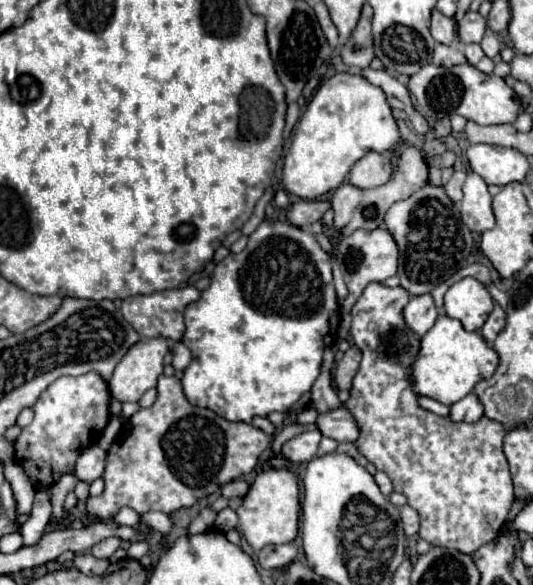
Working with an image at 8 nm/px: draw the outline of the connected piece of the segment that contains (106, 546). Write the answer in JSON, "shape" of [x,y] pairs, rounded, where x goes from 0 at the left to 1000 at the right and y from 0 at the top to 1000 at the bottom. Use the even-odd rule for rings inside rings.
{"shape":[[[201,918],[197,925],[186,925],[182,932],[174,932],[171,935],[171,945],[178,949],[178,952],[186,952],[186,956],[201,956],[201,952],[208,952],[220,938],[223,938],[223,932],[227,932],[227,921],[223,918]]]}

